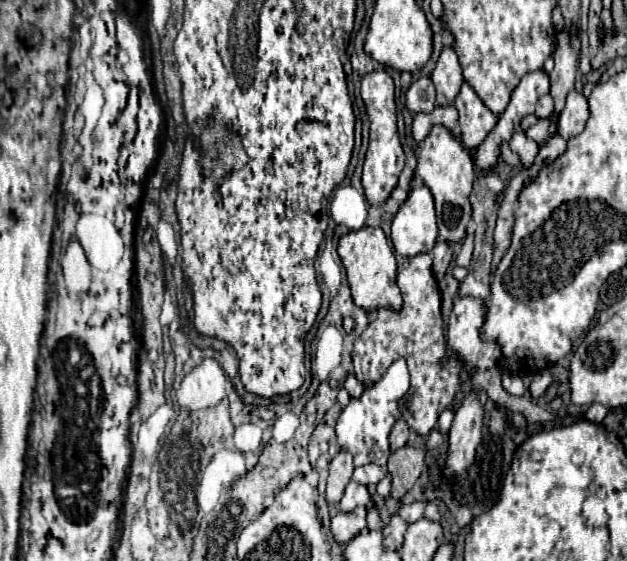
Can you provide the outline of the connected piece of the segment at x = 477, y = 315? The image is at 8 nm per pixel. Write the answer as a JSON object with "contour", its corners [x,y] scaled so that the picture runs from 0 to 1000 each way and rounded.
{"contour":[[[729,526],[716,565],[713,626],[729,629],[738,647],[761,658],[783,658],[799,640],[793,608],[767,604],[767,583],[774,572],[774,537]]]}

